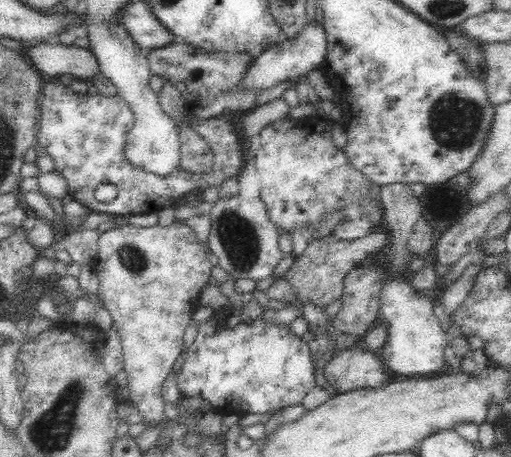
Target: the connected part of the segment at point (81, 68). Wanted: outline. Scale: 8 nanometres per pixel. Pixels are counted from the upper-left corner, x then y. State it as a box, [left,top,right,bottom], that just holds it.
[24,41,100,81]

